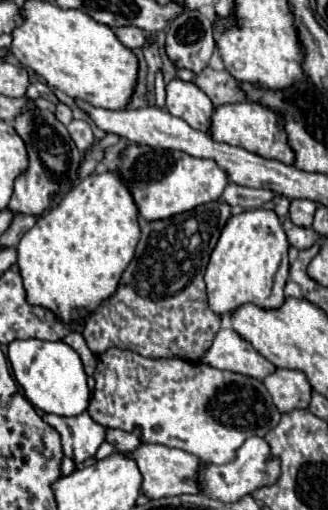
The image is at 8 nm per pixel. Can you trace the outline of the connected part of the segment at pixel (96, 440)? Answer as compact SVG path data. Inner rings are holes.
M81 413L77 417L43 415L43 419L61 435L63 453L75 463L93 457L99 445L105 441L105 427L93 421L87 413Z

